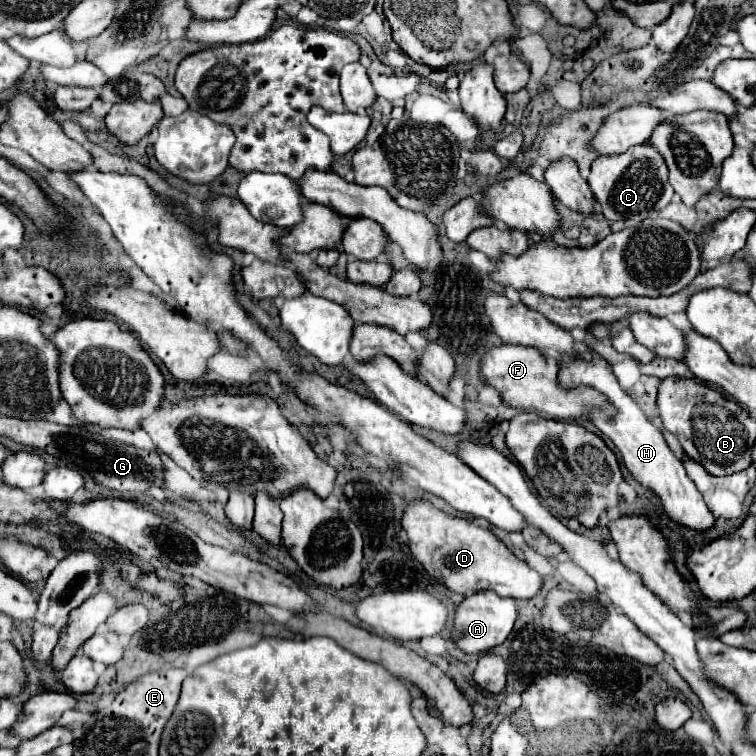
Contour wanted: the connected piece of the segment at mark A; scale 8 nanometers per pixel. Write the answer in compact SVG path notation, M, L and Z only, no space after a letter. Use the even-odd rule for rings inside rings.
M475 592L467 596L457 612L455 612L455 622L453 622L453 642L457 644L459 650L467 654L485 654L487 650L499 646L505 642L509 636L513 624L517 618L517 604L515 600L509 598L499 598L495 592Z

